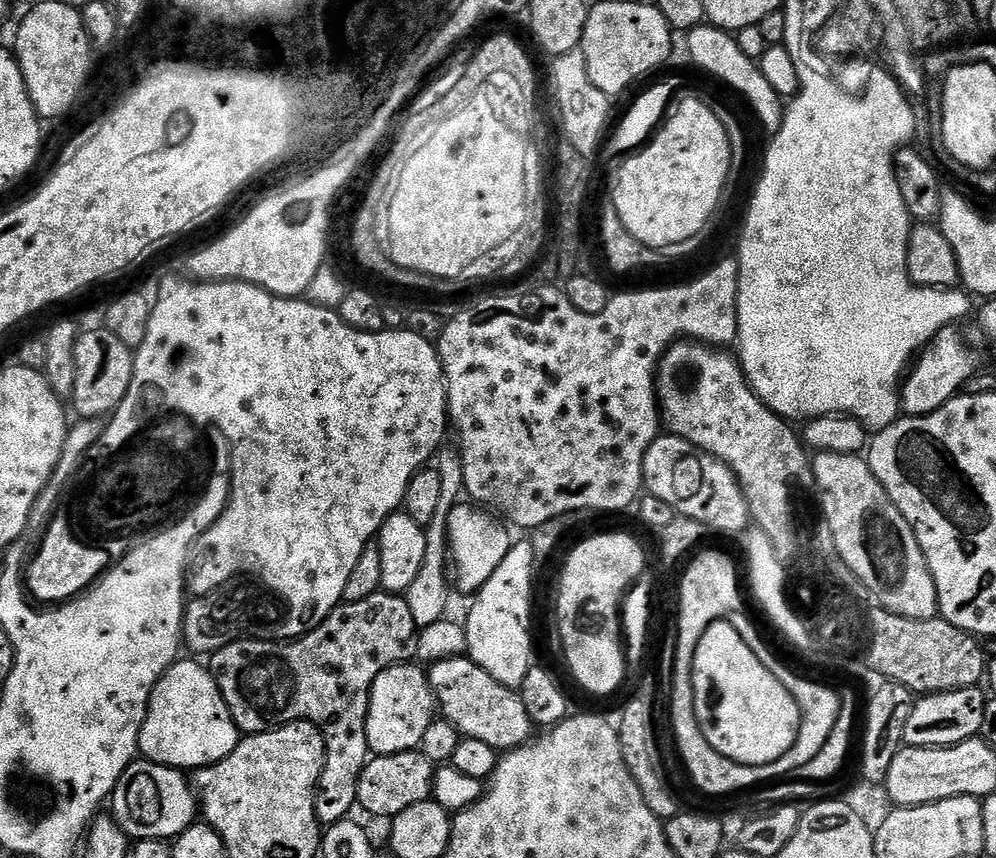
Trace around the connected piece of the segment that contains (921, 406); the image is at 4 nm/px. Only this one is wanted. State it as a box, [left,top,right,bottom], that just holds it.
[902,326,980,416]

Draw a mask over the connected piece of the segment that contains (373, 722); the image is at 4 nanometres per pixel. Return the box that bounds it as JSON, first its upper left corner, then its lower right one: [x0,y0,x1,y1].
[366,662,438,756]

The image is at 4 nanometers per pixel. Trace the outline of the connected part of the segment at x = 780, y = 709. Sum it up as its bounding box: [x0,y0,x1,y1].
[692,620,800,764]

